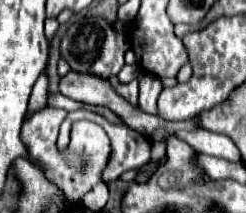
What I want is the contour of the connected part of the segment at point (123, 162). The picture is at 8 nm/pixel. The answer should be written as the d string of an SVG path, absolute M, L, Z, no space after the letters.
M77 110L77 112L67 114L67 118L63 120L63 124L59 128L59 138L57 138L57 146L61 150L63 150L63 146L69 144L71 126L77 120L91 120L95 124L99 124L111 140L111 156L107 160L105 170L101 172L101 180L105 184L111 180L117 180L123 172L135 170L135 168L139 168L139 164L149 162L151 142L143 134L137 134L123 124L111 124L105 116L89 112L89 110Z

